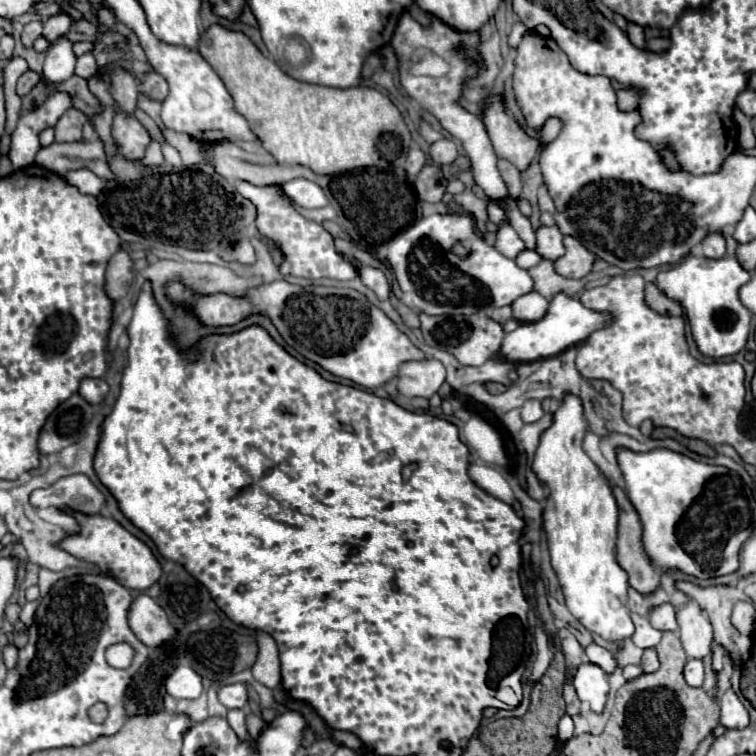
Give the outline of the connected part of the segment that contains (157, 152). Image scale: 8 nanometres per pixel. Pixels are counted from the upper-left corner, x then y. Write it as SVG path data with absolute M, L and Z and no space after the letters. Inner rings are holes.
M152 139L152 141L150 141L150 163L146 163L146 165L158 167L158 165L162 165L162 163L164 163L164 157L162 157L162 145L160 145L160 141Z

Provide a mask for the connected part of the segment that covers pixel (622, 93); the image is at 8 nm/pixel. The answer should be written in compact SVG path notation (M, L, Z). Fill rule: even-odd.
M632 87L618 89L616 95L618 95L618 107L622 111L634 111L640 105L640 93L636 89L632 89Z

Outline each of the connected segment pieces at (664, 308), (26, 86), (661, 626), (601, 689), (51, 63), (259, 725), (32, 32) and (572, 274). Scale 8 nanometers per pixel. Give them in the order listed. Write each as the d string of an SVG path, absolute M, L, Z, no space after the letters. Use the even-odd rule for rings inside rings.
M646 283L644 299L646 299L646 305L660 315L670 315L670 317L680 317L682 315L682 307L676 301L668 299L654 283Z
M26 71L20 79L18 79L18 93L24 97L24 95L28 95L28 91L34 87L34 83L38 83L40 79L38 79L38 75L34 73L34 71Z
M668 603L656 607L656 609L650 613L648 621L650 621L652 627L658 629L658 631L678 631L676 611L674 611L674 607L668 605Z
M582 663L574 675L574 687L580 701L588 703L592 711L600 713L604 709L610 687L608 687L608 679L602 667L594 663Z
M60 37L58 43L54 43L46 53L46 61L44 61L46 81L62 83L70 79L74 75L74 63L76 63L76 57L72 53L72 43Z
M250 713L250 715L246 715L246 727L248 727L248 733L256 737L256 735L260 733L260 729L264 729L264 727L266 727L266 723L264 723L258 715Z
M32 21L28 25L24 25L24 31L22 31L22 43L26 47L32 47L32 43L42 35L42 23L40 21Z
M564 237L564 247L566 247L566 255L554 261L556 273L570 279L580 279L588 275L596 257L586 247L582 247L582 243L574 237Z

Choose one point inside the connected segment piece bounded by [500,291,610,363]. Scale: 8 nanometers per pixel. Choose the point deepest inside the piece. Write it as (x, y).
(567, 322)

